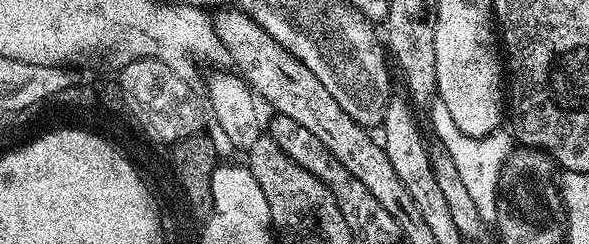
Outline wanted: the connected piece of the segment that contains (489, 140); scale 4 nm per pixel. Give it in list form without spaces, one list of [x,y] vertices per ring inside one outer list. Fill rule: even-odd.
[[[437,105],[432,108],[433,127],[440,144],[444,147],[459,169],[460,180],[466,185],[479,209],[479,214],[485,223],[496,224],[497,221],[497,184],[501,181],[501,171],[505,168],[505,162],[515,151],[515,140],[508,130],[498,129],[483,137],[467,137],[451,121],[451,113],[447,113],[444,107]]]

